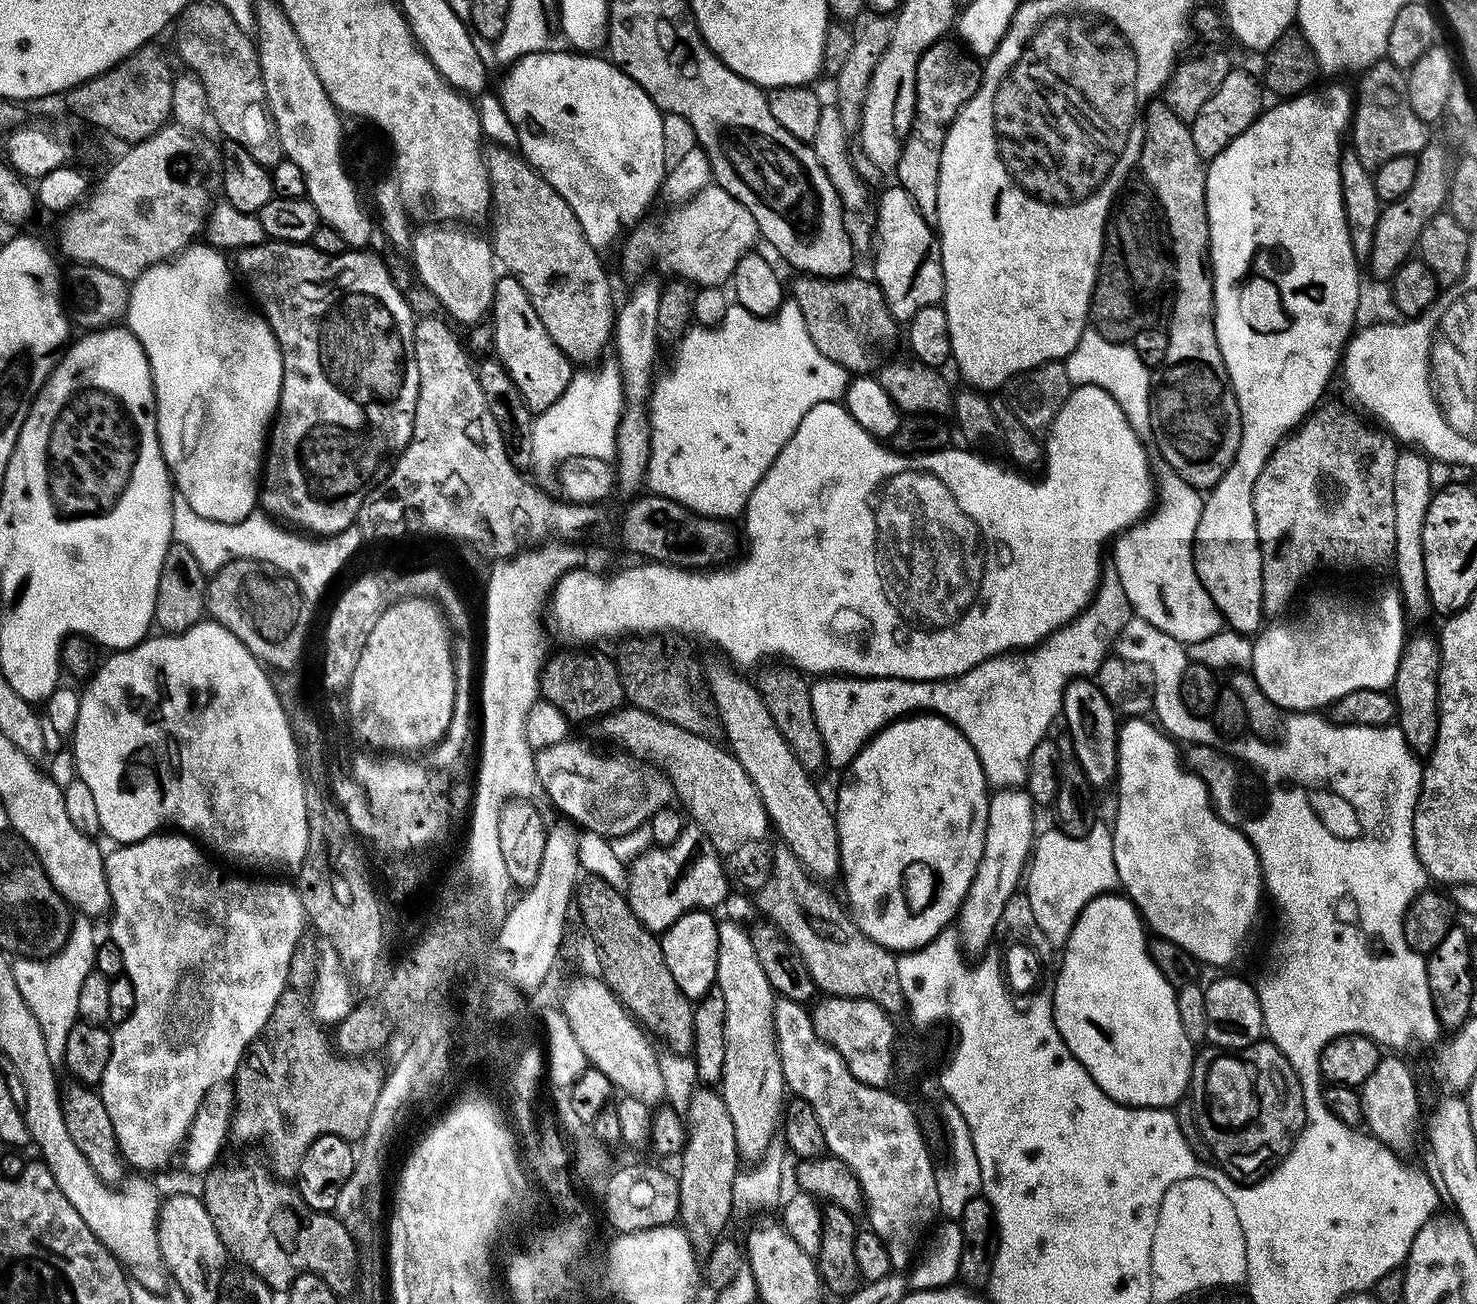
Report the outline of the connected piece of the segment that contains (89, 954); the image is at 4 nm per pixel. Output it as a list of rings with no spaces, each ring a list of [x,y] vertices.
[[[80,914],[72,921],[72,931],[60,951],[43,958],[16,958],[12,960],[14,982],[30,1006],[42,1034],[46,1038],[46,1050],[54,1062],[63,1061],[66,1050],[66,1034],[78,1023],[78,993],[82,990],[82,981],[96,967],[98,937],[92,933],[93,921]]]

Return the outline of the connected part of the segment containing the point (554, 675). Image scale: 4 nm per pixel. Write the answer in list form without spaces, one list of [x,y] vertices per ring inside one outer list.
[[[576,650],[573,656],[547,657],[540,669],[540,693],[545,701],[552,703],[569,722],[576,720],[599,721],[616,712],[625,703],[624,687],[616,661],[604,652]]]

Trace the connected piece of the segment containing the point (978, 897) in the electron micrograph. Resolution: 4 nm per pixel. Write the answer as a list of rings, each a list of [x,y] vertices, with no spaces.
[[[1023,787],[1002,788],[991,793],[982,862],[978,862],[974,882],[970,882],[970,890],[962,902],[958,917],[960,938],[969,953],[983,953],[991,945],[988,943],[996,927],[1001,927],[1002,910],[1006,910],[1006,902],[1010,902],[1012,895],[1021,887],[1032,854],[1034,837],[1038,832],[1032,811],[1032,798]]]

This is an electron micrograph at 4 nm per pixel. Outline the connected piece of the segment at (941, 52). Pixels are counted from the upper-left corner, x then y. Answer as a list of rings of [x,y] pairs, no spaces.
[[[948,43],[931,44],[922,58],[918,58],[916,109],[894,169],[894,176],[900,179],[897,180],[899,187],[904,188],[906,194],[914,198],[917,206],[928,214],[935,213],[936,210],[940,159],[948,128],[956,121],[965,102],[978,90],[982,75],[982,64],[976,56],[965,51],[959,43]]]

